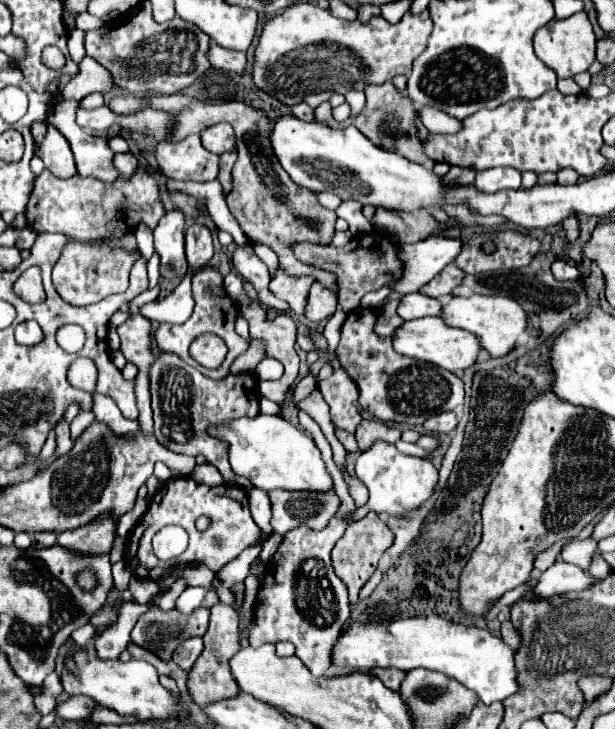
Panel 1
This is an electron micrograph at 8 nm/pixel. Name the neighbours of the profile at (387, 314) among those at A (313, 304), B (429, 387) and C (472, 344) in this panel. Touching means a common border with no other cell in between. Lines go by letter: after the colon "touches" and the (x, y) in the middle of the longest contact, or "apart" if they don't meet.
A: apart
B: touches (373, 327)
C: touches (396, 328)

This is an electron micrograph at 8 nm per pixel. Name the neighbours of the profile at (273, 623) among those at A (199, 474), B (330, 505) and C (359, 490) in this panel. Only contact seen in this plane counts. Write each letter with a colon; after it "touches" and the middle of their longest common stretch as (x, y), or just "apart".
A: apart
B: touches (329, 519)
C: touches (348, 488)

